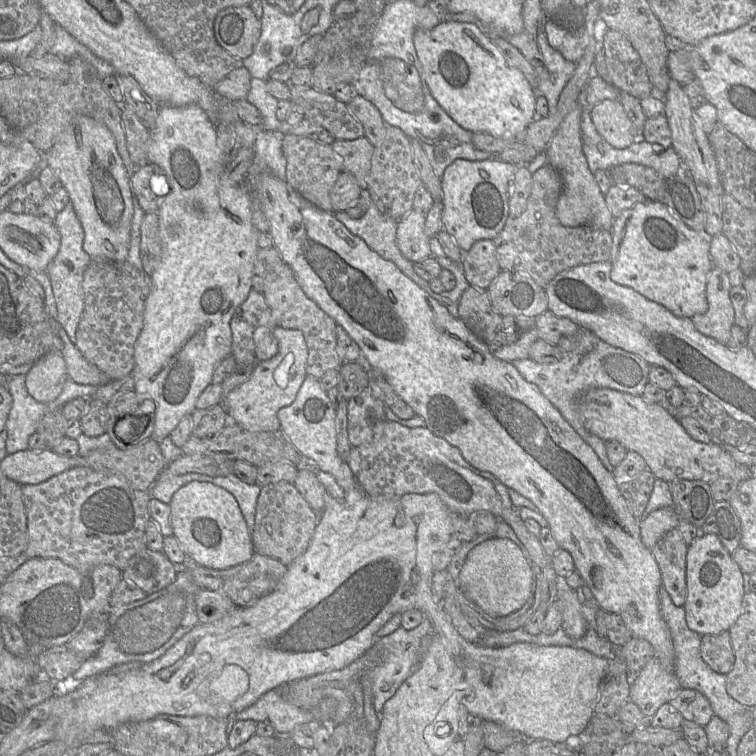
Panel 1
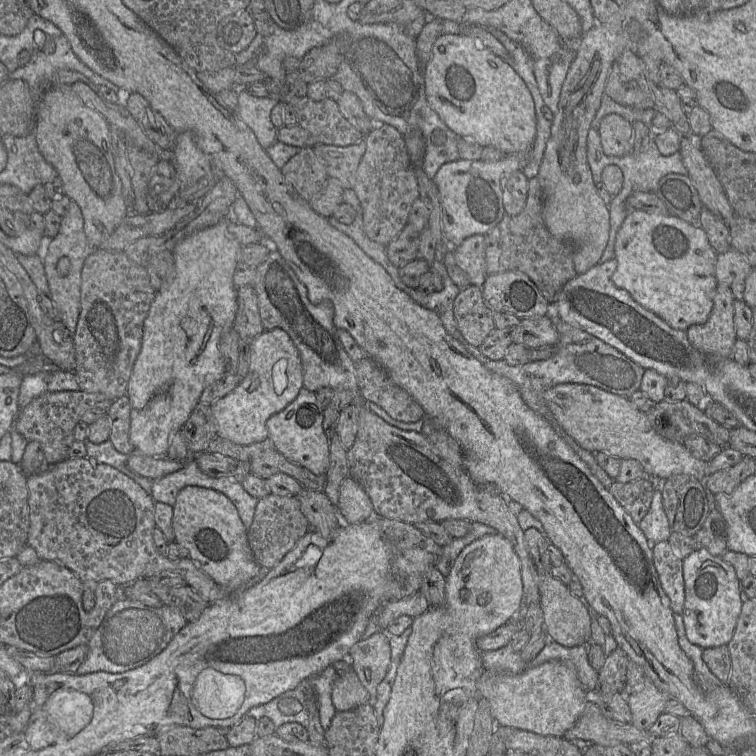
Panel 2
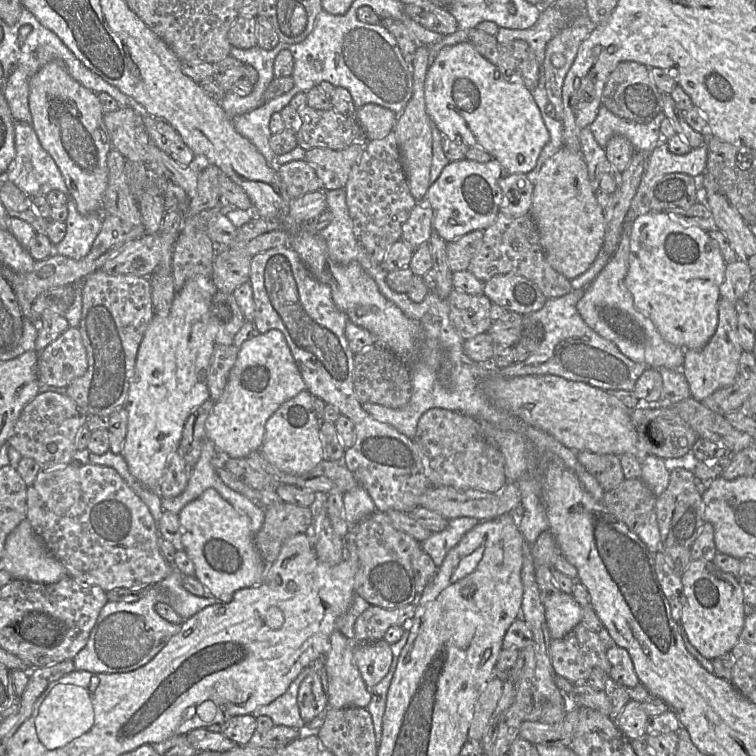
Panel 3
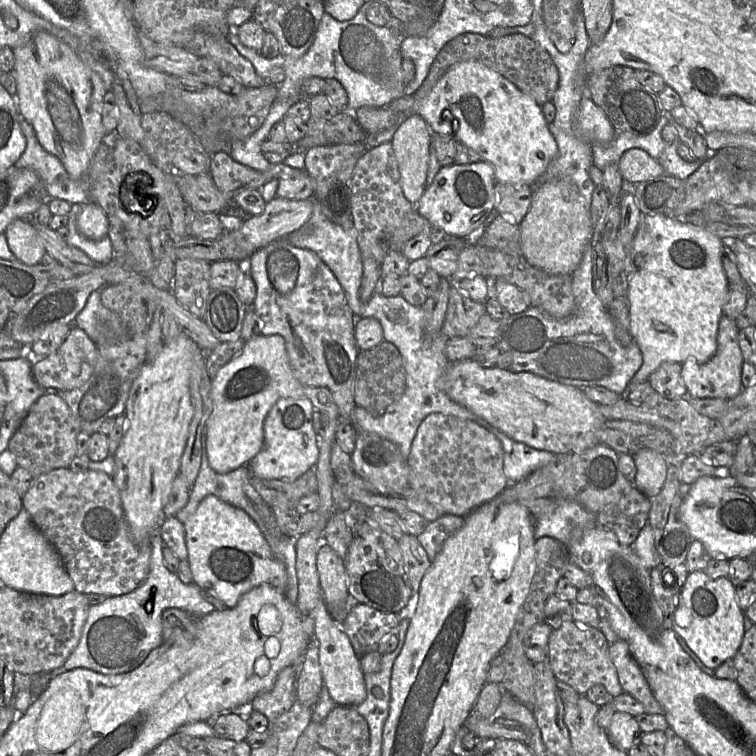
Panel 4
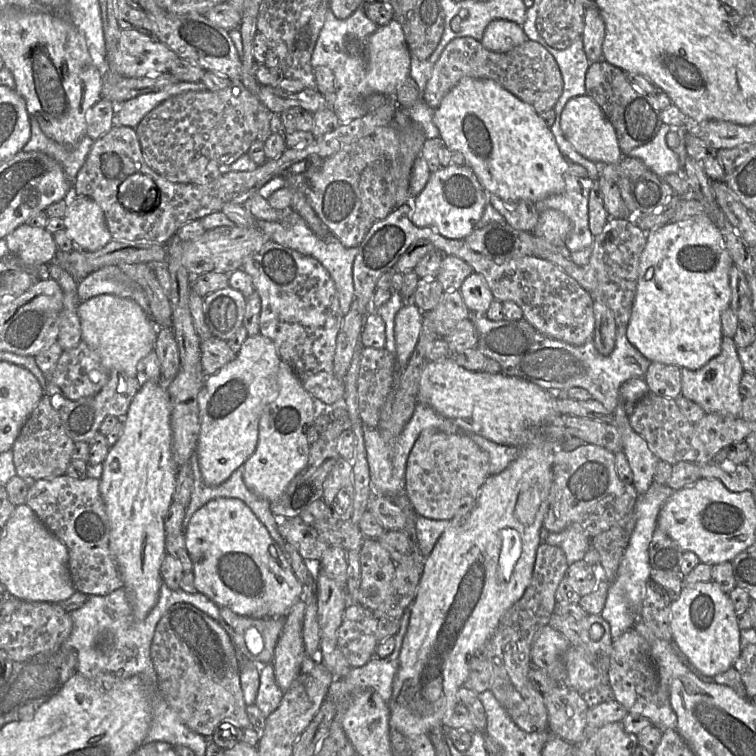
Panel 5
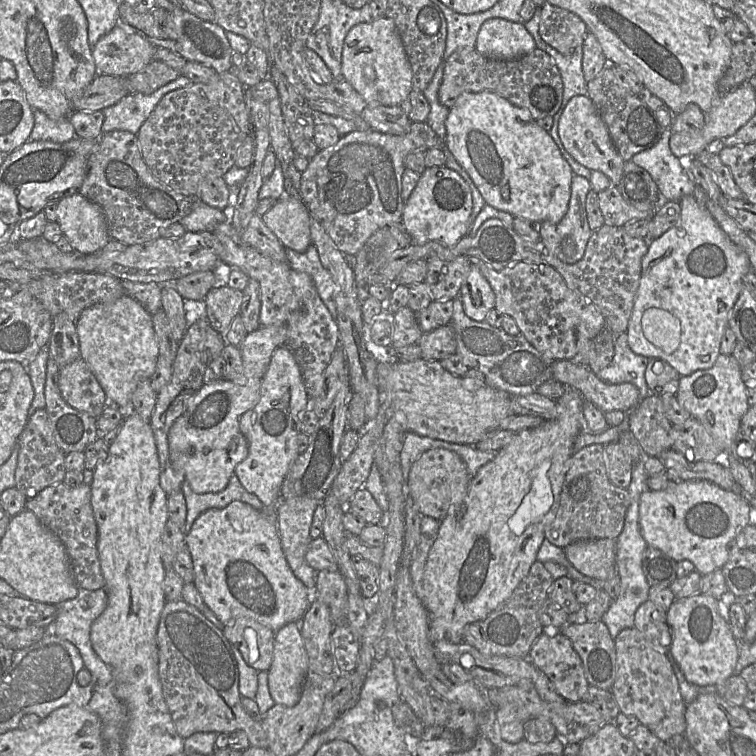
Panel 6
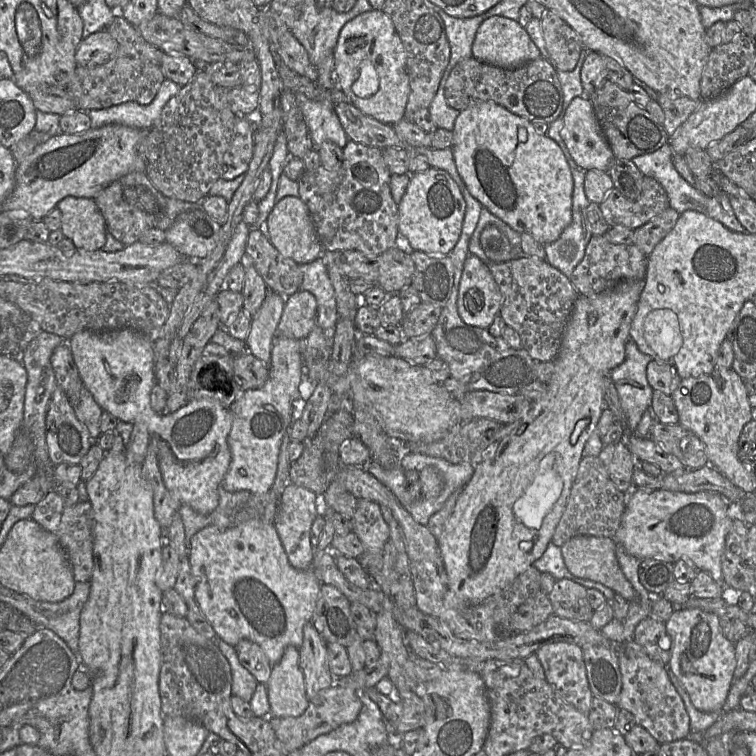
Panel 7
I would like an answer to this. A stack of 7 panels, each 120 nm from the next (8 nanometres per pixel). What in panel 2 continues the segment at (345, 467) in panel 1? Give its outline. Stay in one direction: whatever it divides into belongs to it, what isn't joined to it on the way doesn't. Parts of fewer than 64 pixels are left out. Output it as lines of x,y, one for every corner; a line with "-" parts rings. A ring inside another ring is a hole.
302,387
297,397
282,411
266,422
268,438
275,448
289,461
299,464
316,475
325,474
330,462
330,439
323,429
324,407
315,392
-
350,475
340,485
337,509
347,524
363,523
376,516
370,497

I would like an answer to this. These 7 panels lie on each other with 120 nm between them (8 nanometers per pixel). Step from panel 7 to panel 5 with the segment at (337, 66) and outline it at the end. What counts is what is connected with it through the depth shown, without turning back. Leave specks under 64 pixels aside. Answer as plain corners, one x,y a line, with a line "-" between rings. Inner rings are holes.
391,19
379,26
369,37
366,63
366,81
374,93
394,97
397,89
410,76
411,55
400,24

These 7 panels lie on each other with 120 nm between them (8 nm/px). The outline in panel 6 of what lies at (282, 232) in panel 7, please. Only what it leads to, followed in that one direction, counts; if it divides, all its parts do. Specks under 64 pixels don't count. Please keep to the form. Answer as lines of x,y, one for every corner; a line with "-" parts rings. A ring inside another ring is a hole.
286,194
261,218
285,248
304,252
312,244
311,215
301,198

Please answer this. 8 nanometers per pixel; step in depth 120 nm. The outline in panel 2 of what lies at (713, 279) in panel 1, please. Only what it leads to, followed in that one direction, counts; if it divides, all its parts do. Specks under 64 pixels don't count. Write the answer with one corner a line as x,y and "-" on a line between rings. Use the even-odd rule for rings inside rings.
717,284
713,308
707,322
691,325
686,330
691,345
711,363
732,358
732,349
737,339
733,302
730,287

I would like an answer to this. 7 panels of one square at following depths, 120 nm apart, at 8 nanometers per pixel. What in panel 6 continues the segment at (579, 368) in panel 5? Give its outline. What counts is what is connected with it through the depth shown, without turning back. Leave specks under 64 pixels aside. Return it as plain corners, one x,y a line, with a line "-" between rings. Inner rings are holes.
460,296
453,299
450,326
455,334
456,355
469,369
477,369
484,375
486,386
517,397
536,393
541,384
552,379
554,360
536,350
522,334
511,336
501,327
470,319
464,312
-
627,334
615,337
615,352
609,366
599,371
598,379
609,384
632,383
639,391
640,401
649,396
645,371
650,358
635,354
628,346

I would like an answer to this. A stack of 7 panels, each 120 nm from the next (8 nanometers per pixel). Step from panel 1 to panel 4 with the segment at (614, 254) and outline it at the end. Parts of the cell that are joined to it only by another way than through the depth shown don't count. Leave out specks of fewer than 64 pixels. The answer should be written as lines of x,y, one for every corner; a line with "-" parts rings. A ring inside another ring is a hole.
665,213
642,216
641,223
634,236
633,271
629,274
628,300
630,315
629,332
633,338
633,341
637,344
642,352
643,363
640,369
629,381
625,391
621,394
622,398
627,399
627,395
630,392
630,387
647,381
650,374
664,362
683,363
688,357
693,357
699,364
703,364
711,359
715,354
717,350
719,321
723,315
723,305
725,304
729,291
729,282
722,263
722,248
724,244
724,241
718,236
700,226
686,222
683,218
675,218
672,215
667,215

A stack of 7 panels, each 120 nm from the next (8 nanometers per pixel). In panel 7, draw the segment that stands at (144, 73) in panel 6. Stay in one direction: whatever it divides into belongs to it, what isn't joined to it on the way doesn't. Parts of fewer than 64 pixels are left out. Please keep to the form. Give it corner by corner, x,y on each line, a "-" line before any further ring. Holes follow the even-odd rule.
120,9
114,11
113,20
102,30
108,32
118,43
118,51
115,57
102,65
78,66
67,87
77,109
80,111
88,112
93,109
108,108
128,101
142,105
149,104
153,101
165,80
161,70
164,52
149,44
135,26
118,15
120,15

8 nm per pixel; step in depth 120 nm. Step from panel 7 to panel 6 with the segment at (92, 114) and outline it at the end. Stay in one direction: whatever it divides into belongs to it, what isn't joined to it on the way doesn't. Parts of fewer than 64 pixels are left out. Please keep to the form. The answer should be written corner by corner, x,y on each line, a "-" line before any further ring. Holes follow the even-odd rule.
180,76
151,94
128,94
114,105
101,110
104,114
102,132
123,130
136,135
164,95
191,84
188,78

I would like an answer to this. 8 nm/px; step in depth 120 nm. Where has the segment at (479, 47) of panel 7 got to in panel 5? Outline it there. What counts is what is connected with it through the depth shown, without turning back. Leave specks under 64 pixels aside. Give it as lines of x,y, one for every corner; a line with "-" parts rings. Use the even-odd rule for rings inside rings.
506,19
492,20
485,29
482,45
493,52
508,52
529,38
523,26

